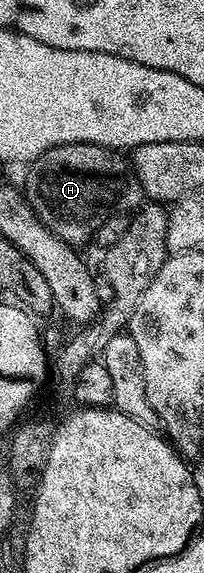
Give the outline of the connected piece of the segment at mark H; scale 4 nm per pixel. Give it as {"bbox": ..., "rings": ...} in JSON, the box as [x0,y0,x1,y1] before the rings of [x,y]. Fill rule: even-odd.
{"bbox":[25,143,145,247],"rings":[[[66,143],[49,149],[30,164],[25,194],[31,211],[61,241],[72,247],[90,244],[95,231],[115,212],[131,213],[145,196],[128,156],[113,147]]]}

